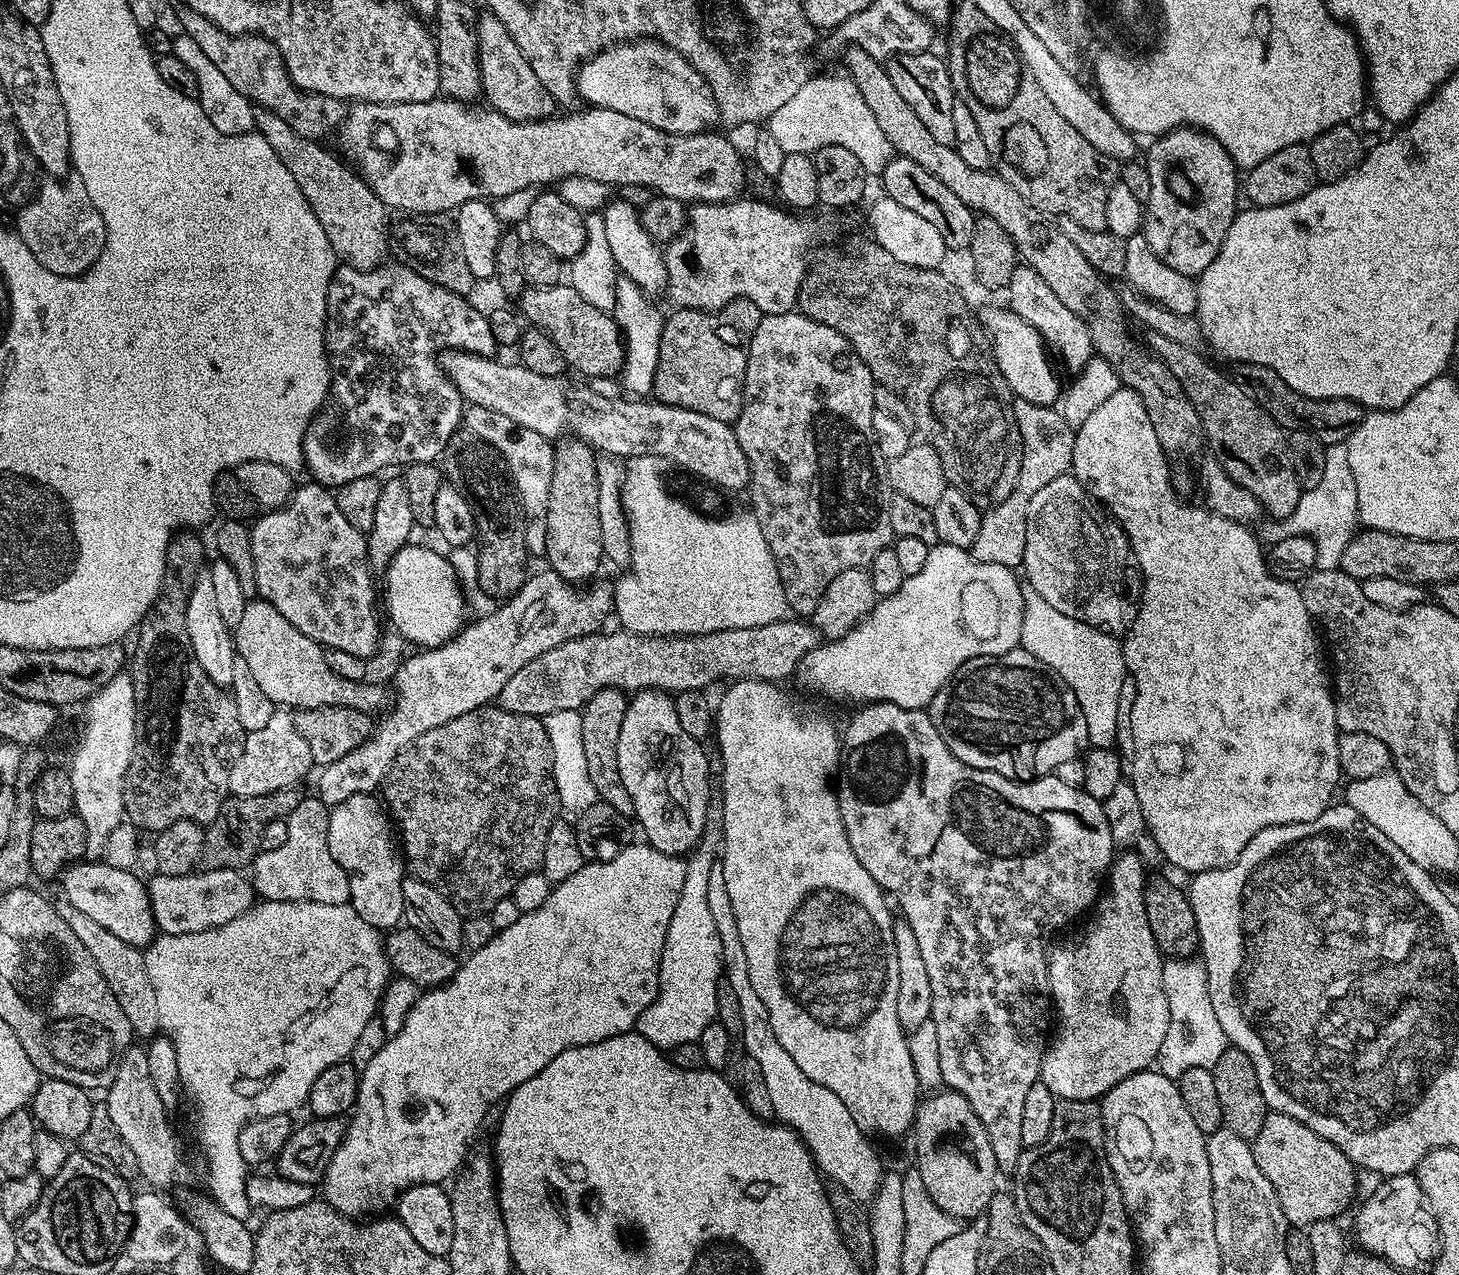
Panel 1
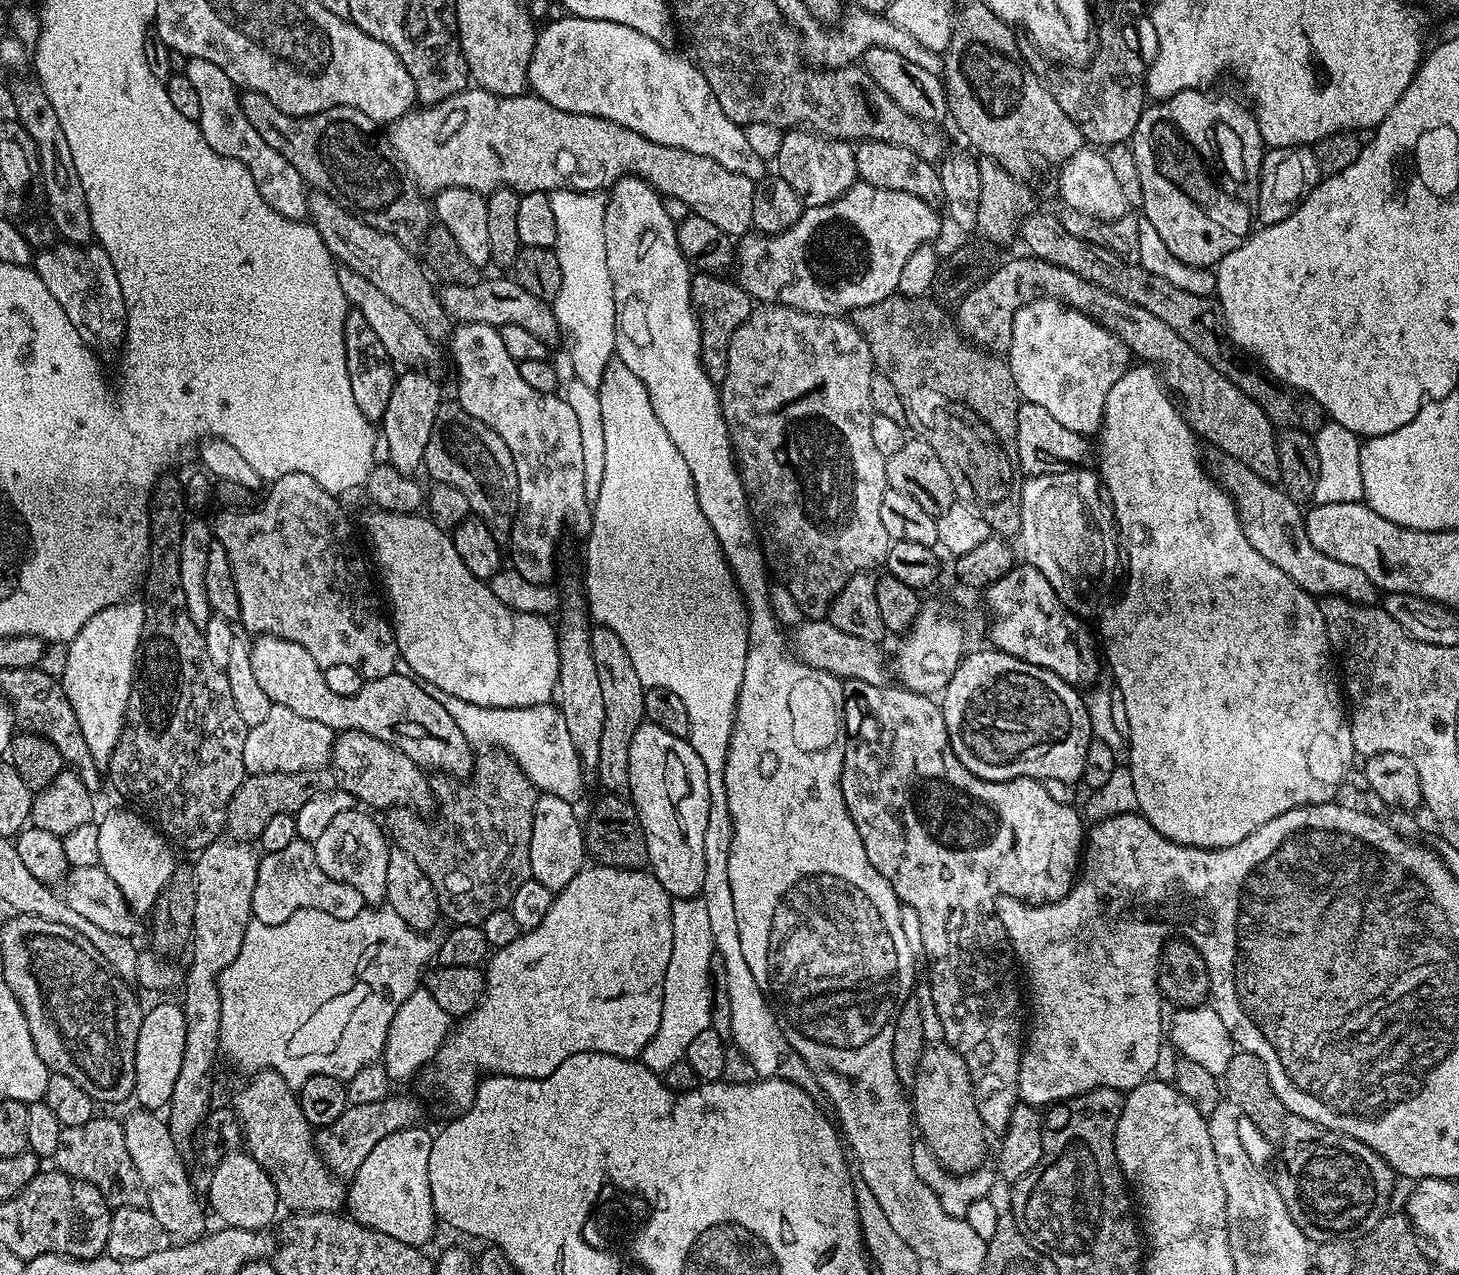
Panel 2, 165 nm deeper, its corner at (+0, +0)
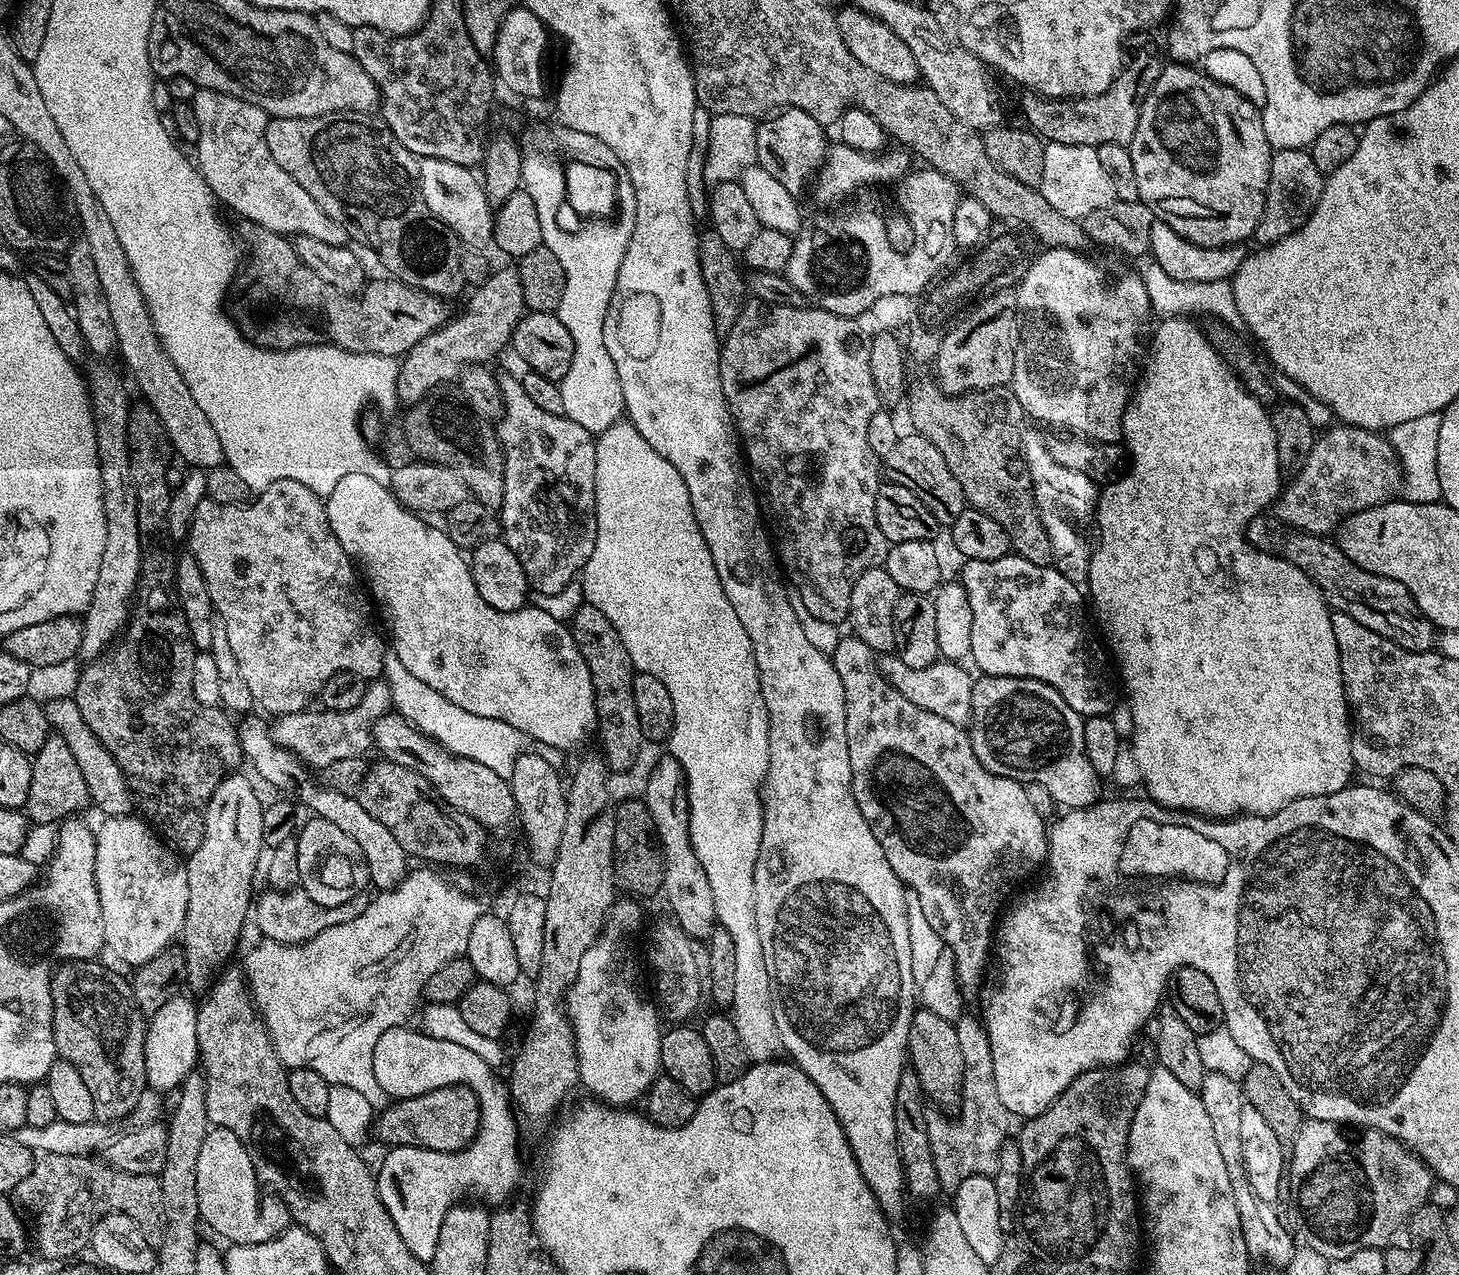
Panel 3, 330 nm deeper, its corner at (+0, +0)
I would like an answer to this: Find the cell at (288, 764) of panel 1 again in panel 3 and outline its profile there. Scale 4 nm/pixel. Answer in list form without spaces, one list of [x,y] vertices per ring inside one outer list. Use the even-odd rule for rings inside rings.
[[[377,678],[367,685],[365,697],[356,709],[349,712],[291,712],[275,717],[270,724],[270,734],[286,750],[290,750],[309,769],[323,770],[330,762],[342,762],[342,758],[358,758],[373,747],[372,728],[378,718],[389,715],[393,707],[390,686],[383,678]]]

